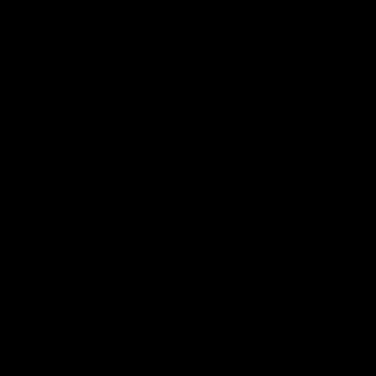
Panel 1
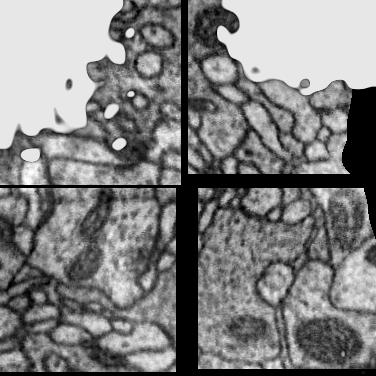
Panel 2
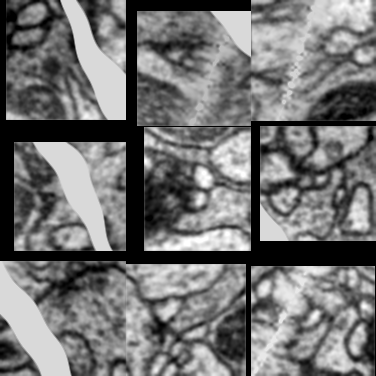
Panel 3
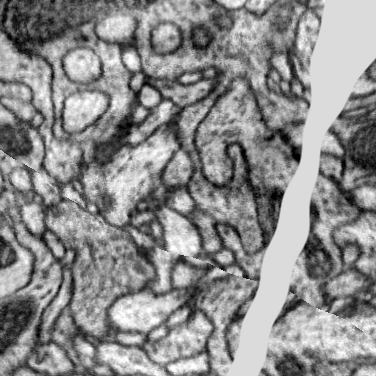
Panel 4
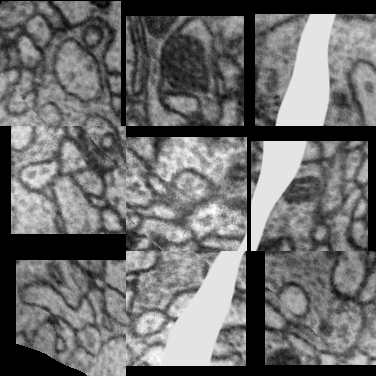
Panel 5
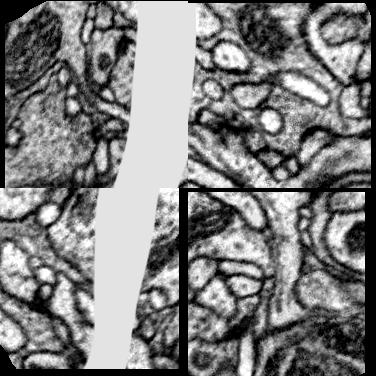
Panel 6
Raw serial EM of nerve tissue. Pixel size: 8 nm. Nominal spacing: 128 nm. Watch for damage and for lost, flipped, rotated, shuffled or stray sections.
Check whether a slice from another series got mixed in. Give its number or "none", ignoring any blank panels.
none

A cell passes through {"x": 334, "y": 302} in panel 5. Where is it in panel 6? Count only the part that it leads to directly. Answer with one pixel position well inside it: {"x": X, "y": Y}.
{"x": 51, "y": 147}

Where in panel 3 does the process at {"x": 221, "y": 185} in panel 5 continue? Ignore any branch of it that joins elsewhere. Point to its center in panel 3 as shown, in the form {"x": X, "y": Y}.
{"x": 110, "y": 310}

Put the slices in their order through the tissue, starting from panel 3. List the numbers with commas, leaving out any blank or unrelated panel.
3, 6, 2, 5, 4

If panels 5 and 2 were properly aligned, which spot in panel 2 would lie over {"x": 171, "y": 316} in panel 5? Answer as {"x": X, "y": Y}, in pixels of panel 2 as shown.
{"x": 297, "y": 263}

